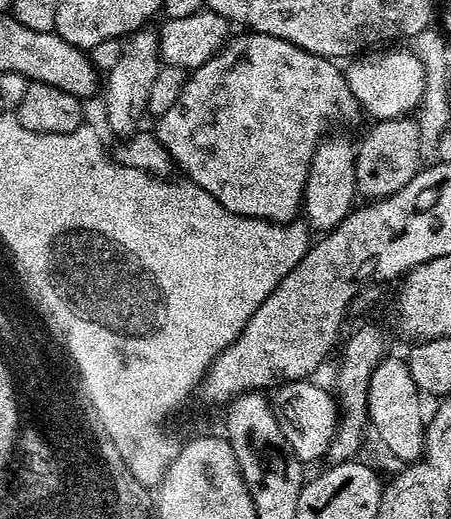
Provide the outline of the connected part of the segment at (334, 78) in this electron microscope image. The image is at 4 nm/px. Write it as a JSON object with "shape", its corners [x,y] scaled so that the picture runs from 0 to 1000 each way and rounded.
{"shape":[[[552,60],[530,64],[537,64],[530,71],[525,67],[512,69],[494,87],[492,96],[479,106],[470,106],[470,114],[461,114],[461,121],[452,121],[415,146],[390,198],[381,198],[381,206],[373,206],[373,214],[364,214],[364,222],[348,227],[346,262],[350,274],[364,283],[364,291],[373,291],[373,299],[384,306],[388,320],[397,328],[406,326],[412,331],[406,335],[419,347],[441,356],[452,368],[461,368],[461,376],[470,376],[506,407],[514,407],[534,418],[565,418],[572,426],[632,434],[654,424],[672,401],[678,378],[678,347],[683,345],[692,303],[701,283],[734,254],[732,239],[780,239],[794,222],[798,224],[798,208],[792,191],[783,187],[780,175],[774,173],[765,139],[756,131],[749,135],[741,127],[747,123],[734,112],[692,106],[683,98],[674,98],[630,75],[612,75],[603,67]]]}

